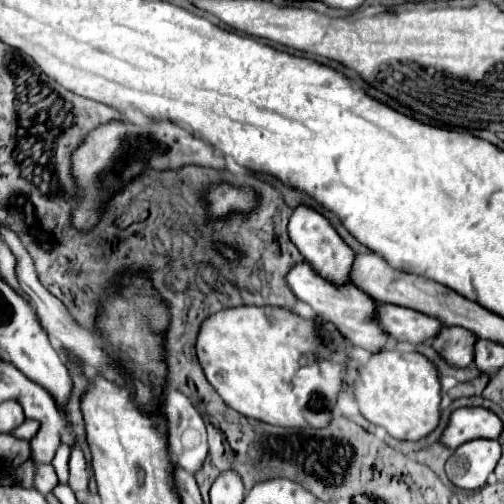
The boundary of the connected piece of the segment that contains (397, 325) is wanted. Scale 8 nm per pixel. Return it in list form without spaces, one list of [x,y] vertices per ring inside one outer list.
[[[378,302],[378,314],[380,314],[380,322],[384,330],[396,342],[420,344],[438,336],[438,332],[444,326],[438,318],[426,316],[410,308],[384,304],[384,302]]]

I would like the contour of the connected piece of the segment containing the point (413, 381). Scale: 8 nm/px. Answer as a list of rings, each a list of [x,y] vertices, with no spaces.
[[[384,350],[370,358],[368,368],[360,370],[360,384],[352,386],[362,416],[388,430],[398,440],[422,440],[440,422],[440,380],[434,362],[420,352]]]

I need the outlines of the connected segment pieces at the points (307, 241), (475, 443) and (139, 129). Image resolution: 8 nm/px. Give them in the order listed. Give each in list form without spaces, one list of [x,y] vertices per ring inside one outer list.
[[[298,204],[290,216],[290,224],[288,224],[288,234],[290,240],[296,244],[296,248],[302,252],[302,256],[312,264],[312,268],[316,272],[322,272],[322,276],[326,280],[332,280],[336,284],[344,284],[348,282],[348,268],[352,266],[352,248],[338,236],[338,232],[334,230],[334,226],[330,224],[330,220],[322,214],[318,214],[312,206],[306,204]]]
[[[472,440],[452,452],[446,462],[450,482],[464,490],[478,490],[486,484],[500,460],[500,444],[496,440]]]
[[[110,120],[106,124],[96,126],[84,136],[84,140],[74,148],[70,156],[72,178],[80,188],[78,206],[70,212],[72,228],[80,234],[86,234],[96,228],[104,216],[104,210],[108,208],[108,200],[112,200],[120,192],[120,188],[124,188],[124,184],[136,180],[148,168],[180,170],[188,164],[222,168],[224,160],[214,158],[210,144],[168,120],[150,120],[148,126],[136,126],[134,122],[124,120]]]

